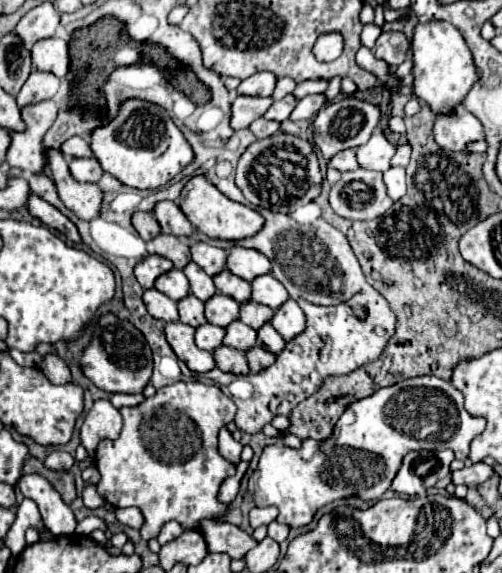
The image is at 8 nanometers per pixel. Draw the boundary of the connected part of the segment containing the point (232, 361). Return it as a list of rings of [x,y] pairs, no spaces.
[[[218,346],[218,350],[214,350],[214,360],[216,360],[216,366],[224,372],[232,372],[232,374],[248,372],[246,356],[238,354],[238,350],[230,350],[230,346]]]

